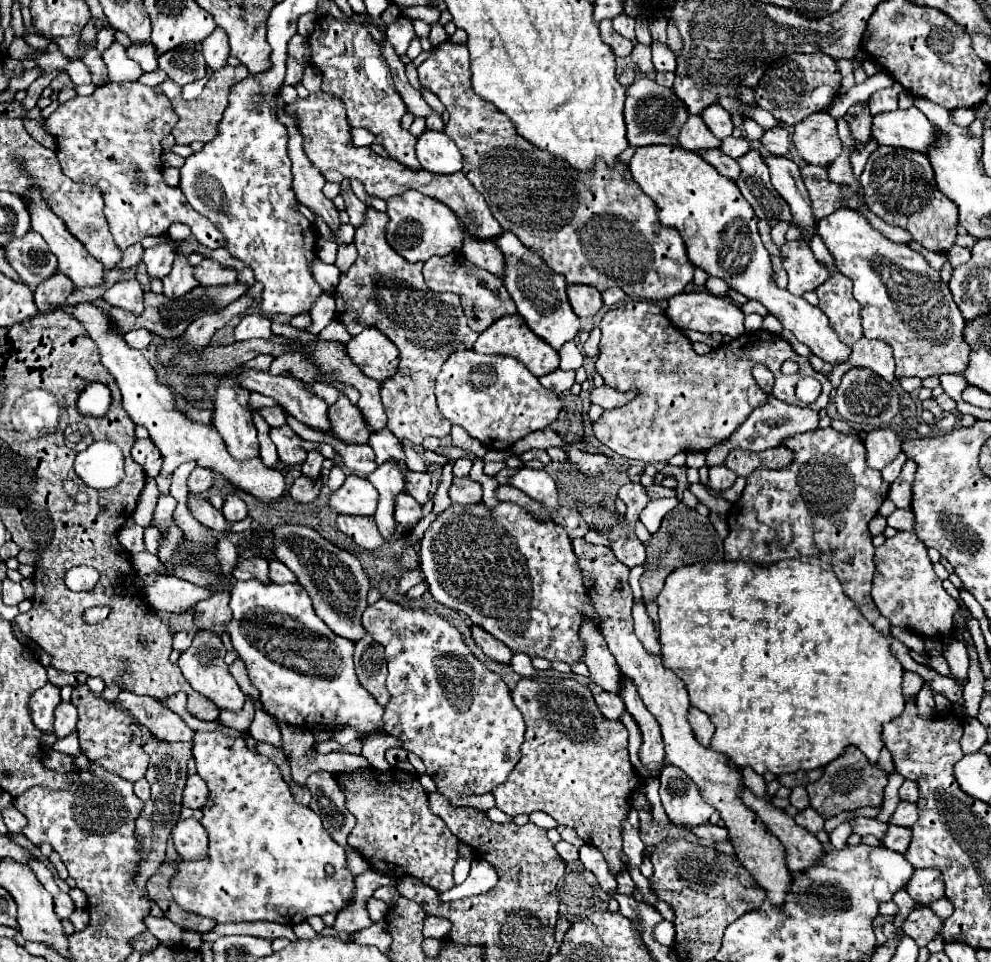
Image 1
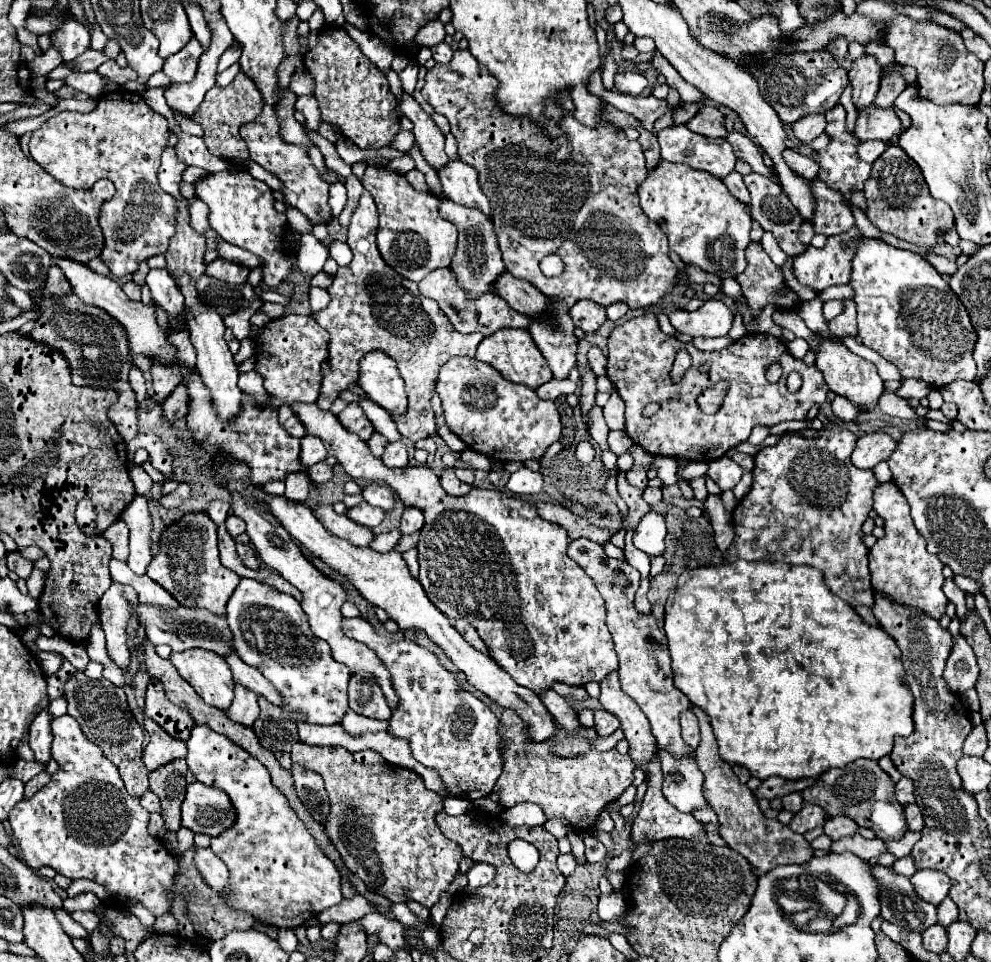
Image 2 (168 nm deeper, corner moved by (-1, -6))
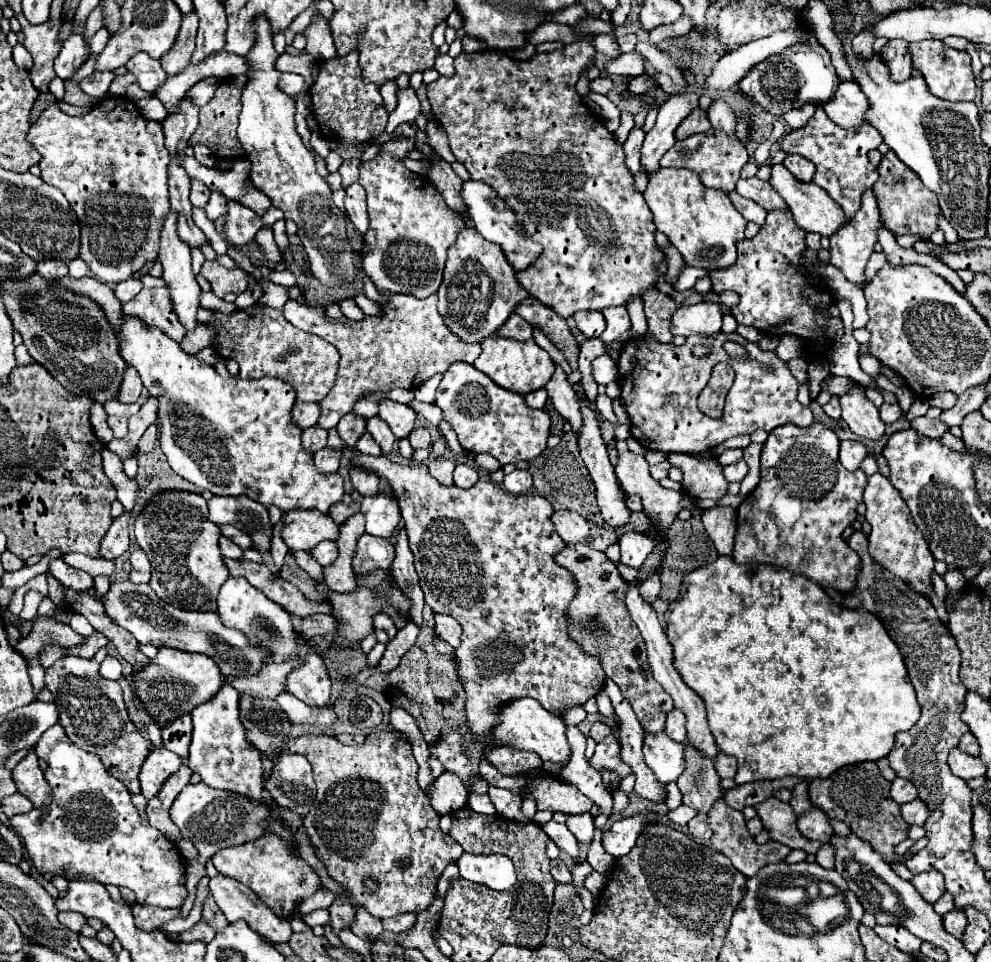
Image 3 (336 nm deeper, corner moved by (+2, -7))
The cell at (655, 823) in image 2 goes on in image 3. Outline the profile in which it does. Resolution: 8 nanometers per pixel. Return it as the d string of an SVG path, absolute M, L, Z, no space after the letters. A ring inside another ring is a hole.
M640 813L636 817L624 819L624 821L616 821L608 831L604 831L602 835L602 847L608 855L612 855L614 859L630 853L630 849L634 847L638 835L642 833L642 829L650 823L656 823L658 815L656 813Z

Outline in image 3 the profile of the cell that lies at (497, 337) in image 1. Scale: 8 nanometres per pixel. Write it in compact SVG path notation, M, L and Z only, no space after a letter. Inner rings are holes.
M496 335L482 341L482 353L474 361L474 367L480 369L482 373L486 373L496 385L500 385L508 391L518 391L520 395L526 395L536 389L544 389L556 369L550 355L544 349L540 349L534 343L534 339L522 343L522 341L510 341L504 337L496 337Z

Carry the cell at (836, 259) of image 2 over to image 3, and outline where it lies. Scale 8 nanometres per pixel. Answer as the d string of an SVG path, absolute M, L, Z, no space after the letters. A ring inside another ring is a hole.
M872 187L866 189L862 193L862 207L860 211L854 215L854 219L850 219L850 223L846 227L842 227L838 233L834 233L834 237L830 237L830 255L832 255L832 265L838 267L846 279L850 283L856 283L856 285L866 285L866 275L864 275L864 269L866 269L866 263L872 255L872 249L878 241L878 231L884 229L882 225L882 217L878 213L878 203L876 203L876 197L874 197L874 191Z

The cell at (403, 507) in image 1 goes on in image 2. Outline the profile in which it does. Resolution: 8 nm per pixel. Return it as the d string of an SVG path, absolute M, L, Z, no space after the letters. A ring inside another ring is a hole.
M371 484L371 486L363 488L363 498L369 504L381 508L383 512L391 512L395 508L395 502L397 502L395 494L389 488L383 488L383 486L377 486L377 484Z

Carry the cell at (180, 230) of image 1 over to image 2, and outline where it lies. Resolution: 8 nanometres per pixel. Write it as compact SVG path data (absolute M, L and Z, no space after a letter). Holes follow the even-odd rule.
M201 204L201 206L191 206L191 208L189 208L189 214L191 214L193 230L205 234L205 230L209 228L209 222L207 222L207 208L205 208L205 204Z

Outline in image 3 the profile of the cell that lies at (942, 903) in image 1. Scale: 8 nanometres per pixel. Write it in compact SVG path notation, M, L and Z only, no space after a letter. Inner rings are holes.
M946 891L936 903L934 903L934 911L938 913L938 915L944 915L944 913L948 913L948 911L952 911L954 909L954 899L952 899L952 895Z

